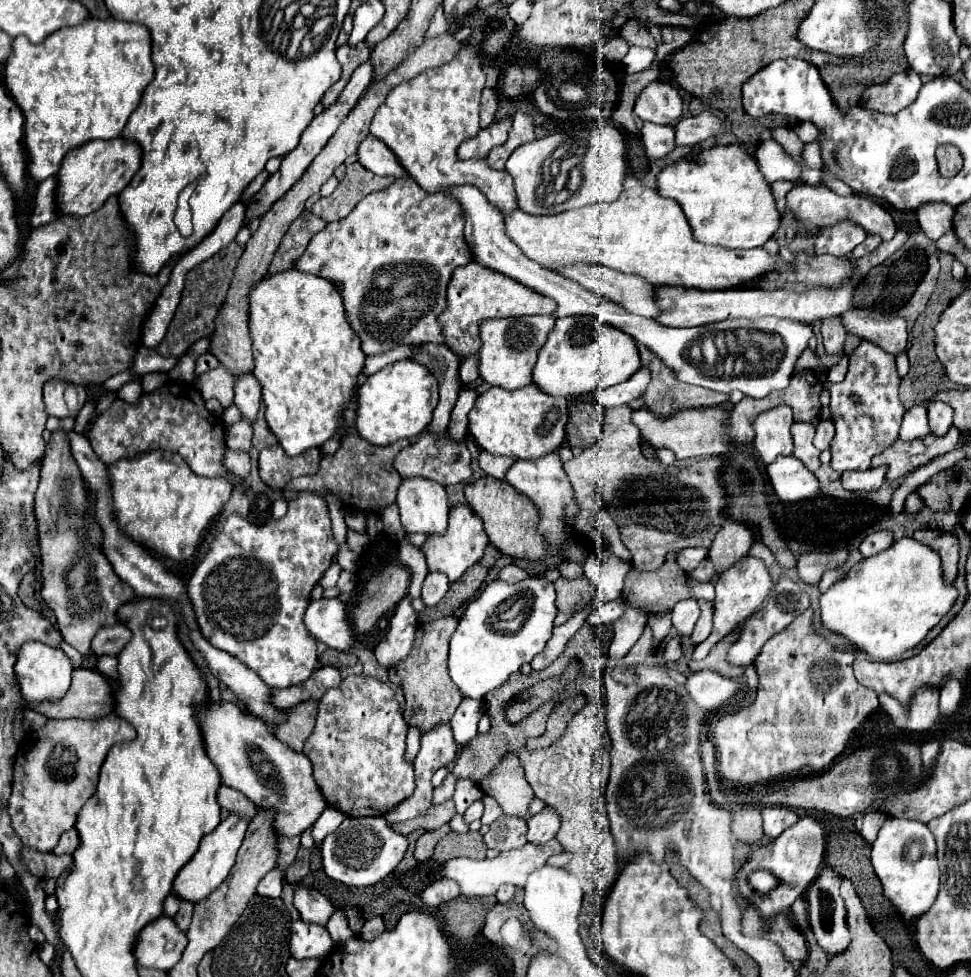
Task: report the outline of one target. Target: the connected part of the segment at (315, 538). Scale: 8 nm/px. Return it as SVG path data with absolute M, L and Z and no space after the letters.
M302 491L288 503L288 513L281 519L255 524L240 515L230 515L220 533L214 535L208 553L194 569L188 581L188 597L194 607L200 631L212 647L230 653L246 667L256 671L272 689L284 689L304 683L318 667L316 637L304 625L304 613L312 601L312 589L334 563L338 545L332 537L328 505L322 497Z

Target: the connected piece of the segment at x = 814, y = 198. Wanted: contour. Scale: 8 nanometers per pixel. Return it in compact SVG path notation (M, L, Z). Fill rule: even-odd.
M794 185L792 191L786 195L788 197L788 207L794 211L796 219L802 221L806 227L826 227L826 225L836 225L838 221L844 221L844 219L850 219L858 225L864 227L866 233L870 235L878 235L882 239L892 239L894 233L896 233L896 223L892 219L892 215L882 207L878 205L872 197L868 195L848 195L848 197L842 197L838 193L834 193L830 187L826 185Z

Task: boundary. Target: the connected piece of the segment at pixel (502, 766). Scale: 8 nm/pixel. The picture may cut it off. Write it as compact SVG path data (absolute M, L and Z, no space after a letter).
M514 751L506 753L504 759L480 781L486 795L494 797L506 815L528 819L528 803L534 799L532 787L524 777L524 767Z

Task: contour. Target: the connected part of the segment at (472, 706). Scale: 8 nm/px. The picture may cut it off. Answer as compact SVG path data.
M464 699L458 705L458 709L456 709L456 713L454 713L452 721L450 721L456 745L462 747L464 743L468 743L468 741L472 741L476 737L476 733L478 733L476 725L478 725L480 717L482 717L482 701Z

